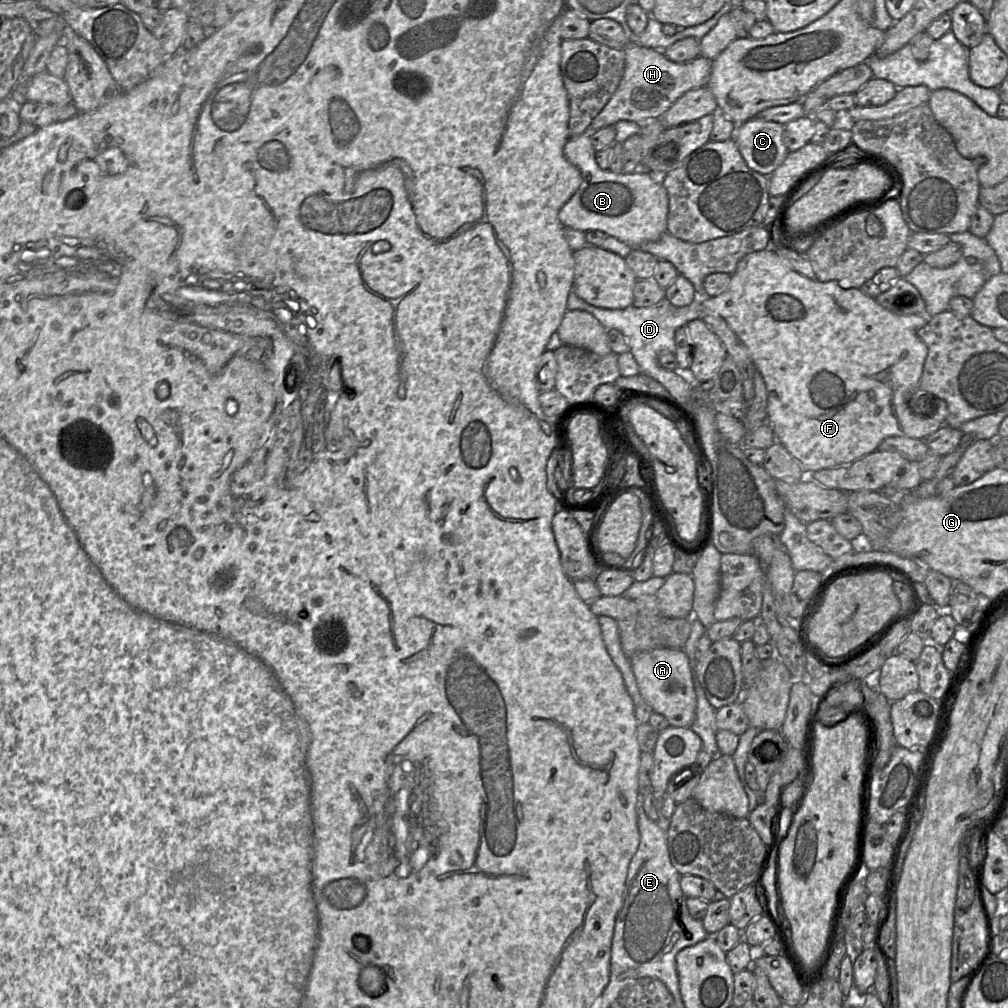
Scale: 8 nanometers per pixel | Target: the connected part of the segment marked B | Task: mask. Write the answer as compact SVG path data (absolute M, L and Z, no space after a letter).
M593 128L577 136L571 136L564 146L564 155L582 173L582 183L574 195L561 207L558 217L564 227L581 231L601 230L633 248L658 240L667 232L669 195L661 182L661 176L647 170L615 173L603 169L596 160L596 150L591 142Z

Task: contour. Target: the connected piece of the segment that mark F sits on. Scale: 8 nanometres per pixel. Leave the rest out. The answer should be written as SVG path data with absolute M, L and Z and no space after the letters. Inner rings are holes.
M774 247L744 256L738 262L725 292L717 296L701 298L703 314L722 317L748 348L756 370L761 373L766 383L767 423L772 427L776 441L780 442L801 463L802 469L806 472L846 466L876 451L880 444L889 437L900 436L924 440L946 424L948 416L946 401L919 389L924 363L928 355L928 348L918 335L918 331L927 323L925 314L897 315L882 307L875 298L866 295L860 289L844 289L837 281L821 282L805 277L787 265L776 253ZM922 406L932 414L936 410L940 418L924 418L921 412Z

